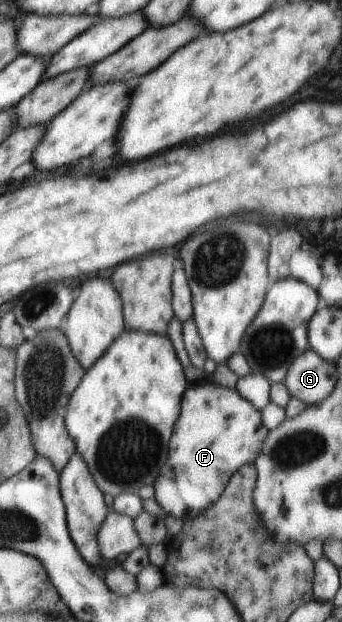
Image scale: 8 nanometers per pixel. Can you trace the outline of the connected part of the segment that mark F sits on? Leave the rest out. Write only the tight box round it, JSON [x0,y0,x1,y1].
[155,382,269,518]

